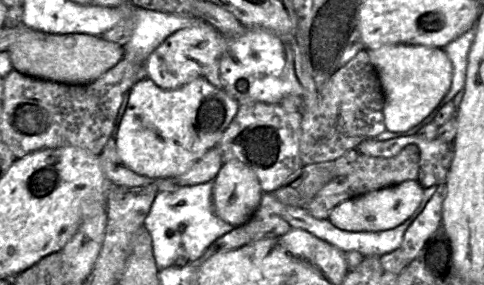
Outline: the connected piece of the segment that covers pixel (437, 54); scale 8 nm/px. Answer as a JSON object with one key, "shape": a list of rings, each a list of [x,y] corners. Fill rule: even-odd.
{"shape":[[[390,44],[368,49],[368,55],[377,71],[384,93],[383,115],[386,130],[401,132],[417,125],[431,113],[450,89],[453,67],[442,48]]]}

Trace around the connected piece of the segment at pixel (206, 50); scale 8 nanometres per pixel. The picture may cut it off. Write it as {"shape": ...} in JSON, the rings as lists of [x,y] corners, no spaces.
{"shape":[[[207,22],[181,29],[150,54],[146,62],[147,76],[164,90],[178,89],[204,76],[206,68],[225,53],[227,44],[228,38]]]}

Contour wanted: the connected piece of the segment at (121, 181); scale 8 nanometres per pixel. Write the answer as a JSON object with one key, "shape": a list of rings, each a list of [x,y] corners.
{"shape":[[[111,137],[106,144],[99,155],[99,162],[104,175],[113,185],[134,187],[150,184],[156,180],[139,175],[122,164],[117,153],[115,137]]]}

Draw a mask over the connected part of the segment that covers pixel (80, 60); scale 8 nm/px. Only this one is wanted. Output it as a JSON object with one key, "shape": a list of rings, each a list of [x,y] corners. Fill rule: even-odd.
{"shape":[[[25,27],[24,32],[7,51],[10,54],[13,69],[19,73],[68,85],[85,85],[94,82],[124,57],[122,46],[106,41],[100,36],[57,35],[28,27]]]}

